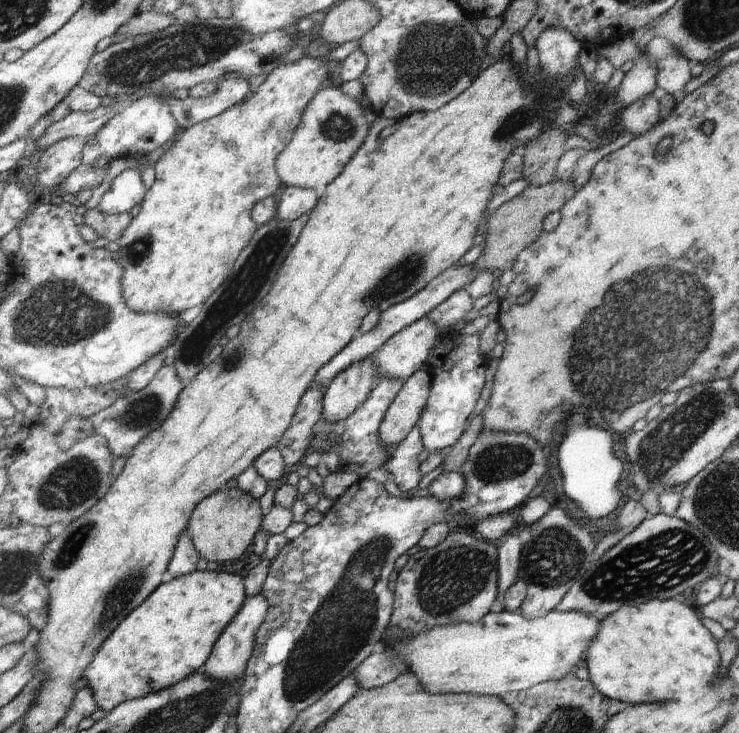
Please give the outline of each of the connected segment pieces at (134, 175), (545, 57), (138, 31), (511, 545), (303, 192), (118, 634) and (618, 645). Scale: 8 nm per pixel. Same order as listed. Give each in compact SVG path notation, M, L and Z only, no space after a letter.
M125 169L111 182L109 190L99 196L96 208L107 214L130 213L135 206L141 206L147 191L138 170Z
M547 27L536 42L539 64L549 77L567 76L577 66L582 42L563 27Z
M145 7L137 13L129 23L117 31L123 38L136 37L137 35L148 35L157 31L167 30L167 27L179 23L172 14L158 13Z
M519 536L507 537L499 547L499 604L497 609L506 610L503 602L503 595L518 581L523 544Z
M285 186L278 194L278 216L286 221L300 219L310 213L320 201L316 189Z
M204 570L179 578L167 578L141 606L125 618L100 646L94 656L94 661L89 668L86 668L82 676L83 685L88 686L94 692L100 708L110 712L125 701L143 698L184 681L206 664L211 654L214 653L214 646L219 637L231 620L238 615L247 597L245 578L239 574Z
M651 600L643 606L623 606L608 617L601 618L598 636L591 641L588 648L585 666L589 672L589 678L599 691L609 698L643 704L643 702L663 702L673 696L673 678L677 680L677 690L683 686L695 684L699 678L711 680L717 665L719 654L717 646L709 631L701 625L693 609L685 604L679 604L675 600Z

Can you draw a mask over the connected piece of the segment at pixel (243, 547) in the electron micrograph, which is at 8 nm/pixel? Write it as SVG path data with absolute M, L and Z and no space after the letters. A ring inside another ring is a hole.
M238 487L219 490L202 500L190 518L187 532L202 558L215 563L235 562L249 554L263 521L259 499Z

